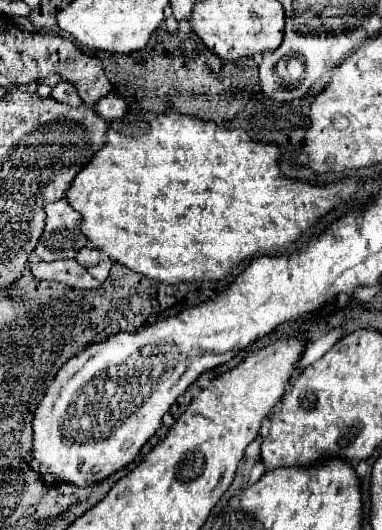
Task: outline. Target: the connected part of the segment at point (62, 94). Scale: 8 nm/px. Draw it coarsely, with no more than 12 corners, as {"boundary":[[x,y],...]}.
{"boundary":[[65,81],[53,87],[51,97],[59,103],[81,105],[79,93]]}

